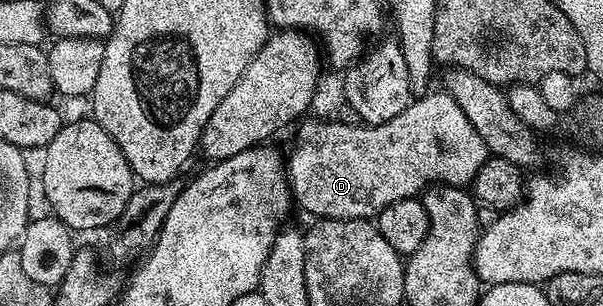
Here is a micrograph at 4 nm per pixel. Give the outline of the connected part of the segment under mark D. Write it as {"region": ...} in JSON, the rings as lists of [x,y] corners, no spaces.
{"region":[[[429,93],[422,99],[414,99],[404,109],[404,113],[400,113],[396,117],[392,117],[392,121],[384,121],[373,125],[359,125],[357,122],[352,124],[331,123],[319,121],[320,123],[303,122],[302,128],[298,131],[298,140],[294,143],[290,155],[288,151],[288,178],[290,181],[290,191],[295,204],[298,203],[307,211],[308,214],[314,215],[318,219],[369,219],[373,220],[381,211],[388,209],[388,205],[392,205],[401,199],[412,199],[421,196],[428,185],[435,183],[449,183],[452,187],[466,187],[473,184],[474,178],[478,170],[486,164],[488,152],[484,141],[480,137],[480,133],[476,133],[476,129],[472,125],[472,121],[468,121],[468,117],[464,117],[464,109],[460,109],[460,105],[456,105],[456,101],[445,93]]]}

